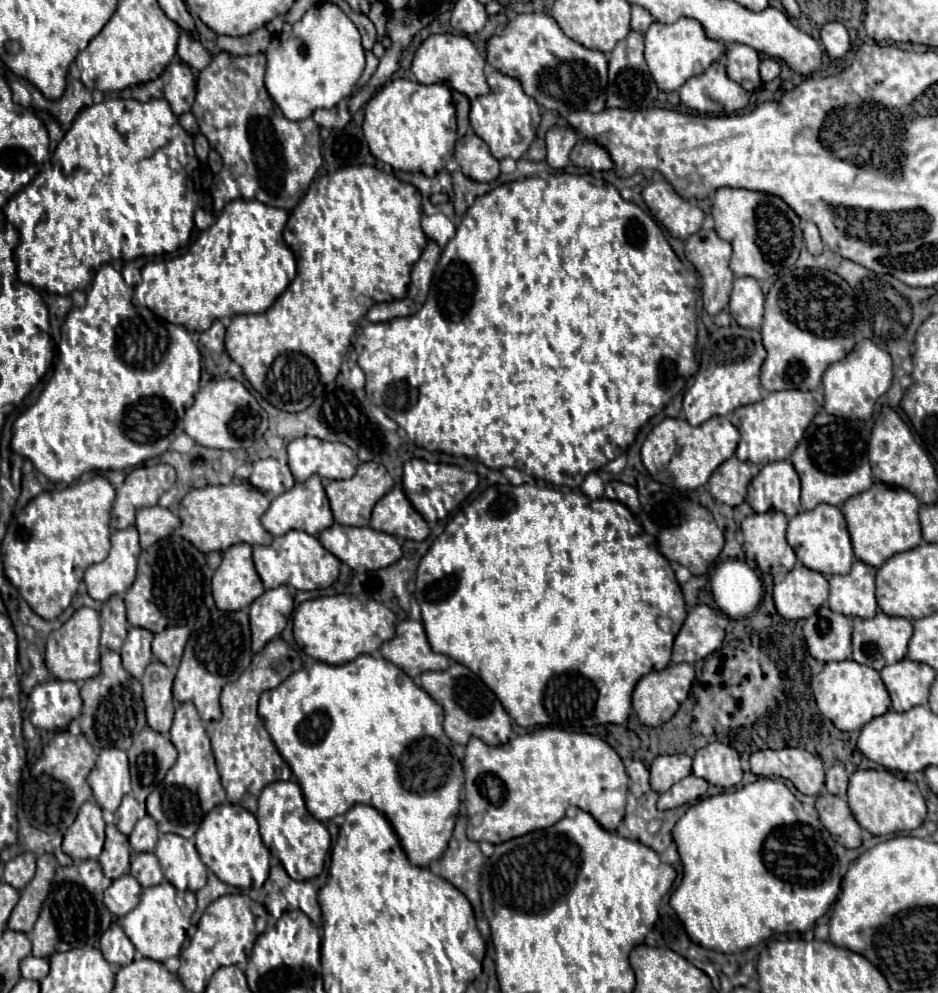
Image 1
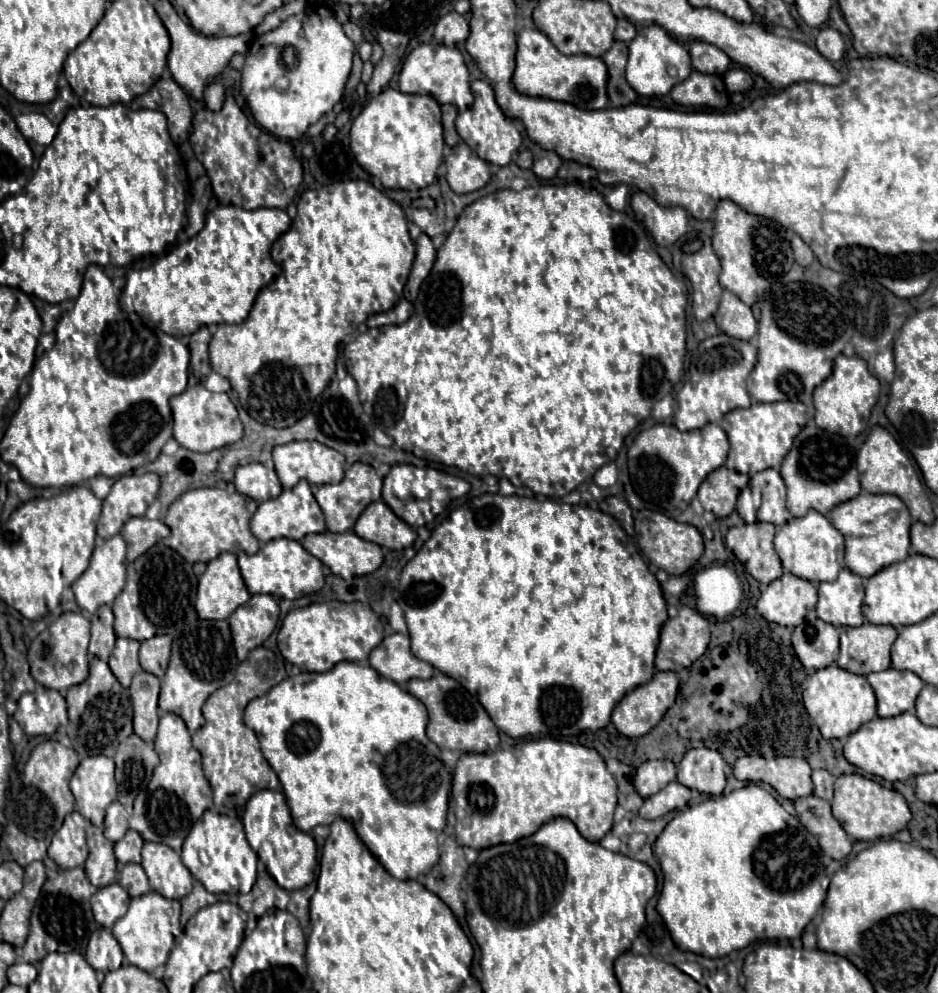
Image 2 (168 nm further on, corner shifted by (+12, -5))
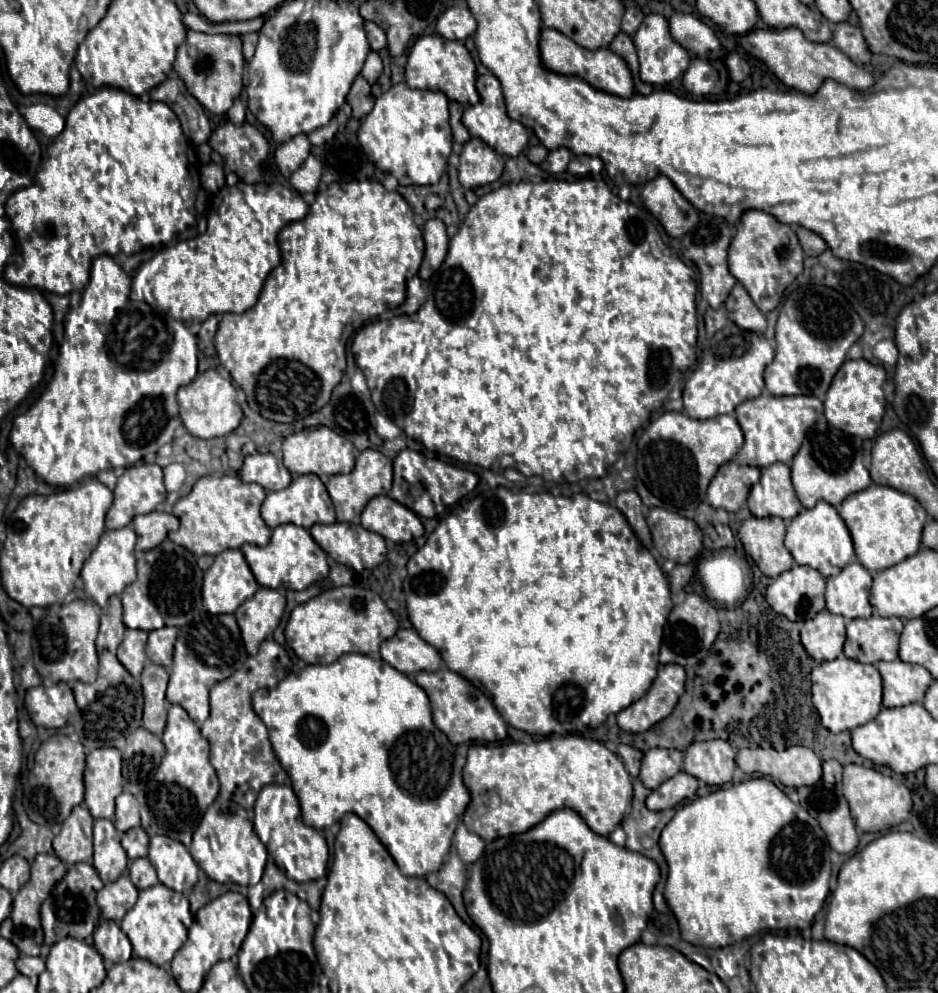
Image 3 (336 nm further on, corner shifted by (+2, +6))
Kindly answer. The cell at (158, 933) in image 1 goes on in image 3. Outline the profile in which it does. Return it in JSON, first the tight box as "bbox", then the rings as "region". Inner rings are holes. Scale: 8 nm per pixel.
{"bbox":[120,884,194,966],"region":[[[164,884],[142,890],[138,896],[138,904],[134,904],[134,908],[130,908],[130,912],[126,912],[120,922],[122,932],[126,932],[128,940],[132,942],[130,958],[144,958],[158,966],[170,962],[176,950],[187,940],[188,927],[185,920],[193,922],[194,918],[190,912],[189,901],[182,893],[170,890]]]}

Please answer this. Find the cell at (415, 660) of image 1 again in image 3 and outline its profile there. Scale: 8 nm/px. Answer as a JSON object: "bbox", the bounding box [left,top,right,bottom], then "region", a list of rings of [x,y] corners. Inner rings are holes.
{"bbox":[380,628,442,674],"region":[[[400,628],[390,640],[384,640],[380,646],[380,656],[404,674],[416,674],[422,670],[436,672],[442,668],[438,650],[424,642],[414,628]]]}

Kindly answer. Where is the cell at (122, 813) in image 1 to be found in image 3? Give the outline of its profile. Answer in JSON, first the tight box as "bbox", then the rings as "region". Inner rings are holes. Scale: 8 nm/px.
{"bbox":[114,792,140,832],"region":[[[122,792],[116,800],[116,818],[114,826],[120,832],[128,832],[130,828],[140,826],[140,814],[138,814],[138,802],[130,792]]]}

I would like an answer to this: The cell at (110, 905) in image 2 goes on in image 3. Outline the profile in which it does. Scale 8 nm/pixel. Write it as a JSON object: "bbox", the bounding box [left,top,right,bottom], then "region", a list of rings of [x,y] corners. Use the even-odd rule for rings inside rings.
{"bbox":[96,876,138,922],"region":[[[120,876],[116,882],[104,884],[104,888],[96,894],[98,908],[106,920],[120,922],[124,914],[136,904],[138,890],[128,876]]]}

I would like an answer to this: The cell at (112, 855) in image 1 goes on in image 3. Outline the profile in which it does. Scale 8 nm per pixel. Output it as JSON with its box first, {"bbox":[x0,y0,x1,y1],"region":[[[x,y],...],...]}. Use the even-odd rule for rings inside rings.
{"bbox":[94,820,128,882],"region":[[[94,820],[94,868],[106,882],[118,880],[128,866],[128,856],[120,846],[120,834],[112,820]]]}

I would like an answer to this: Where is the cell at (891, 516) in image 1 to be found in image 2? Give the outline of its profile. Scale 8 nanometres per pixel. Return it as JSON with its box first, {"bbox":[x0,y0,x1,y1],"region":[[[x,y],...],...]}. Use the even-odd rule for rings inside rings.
{"bbox":[830,493,912,577],"region":[[[860,493],[858,497],[836,505],[830,511],[830,521],[844,535],[848,569],[860,577],[872,577],[882,567],[906,559],[908,555],[912,517],[896,495]]]}

